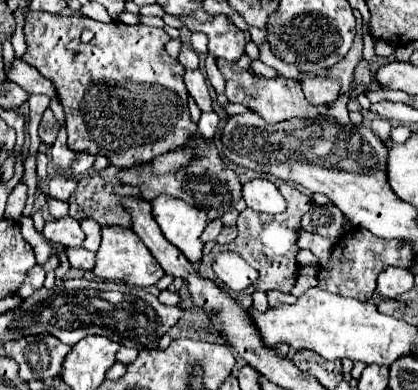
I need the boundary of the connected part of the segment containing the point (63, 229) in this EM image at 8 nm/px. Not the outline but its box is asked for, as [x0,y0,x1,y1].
[43,217,85,249]

